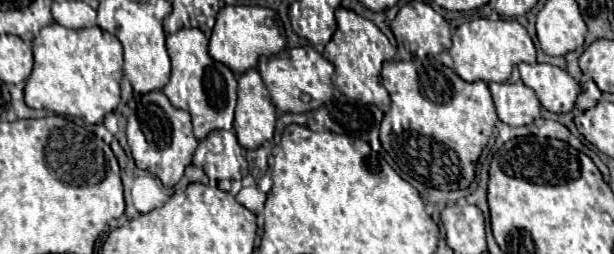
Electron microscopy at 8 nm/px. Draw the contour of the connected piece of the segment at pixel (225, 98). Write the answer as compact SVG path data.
M181 28L175 34L167 34L167 52L173 68L163 92L175 108L191 114L195 138L203 140L211 130L231 130L237 104L237 78L225 64L209 56L209 38L199 28Z

